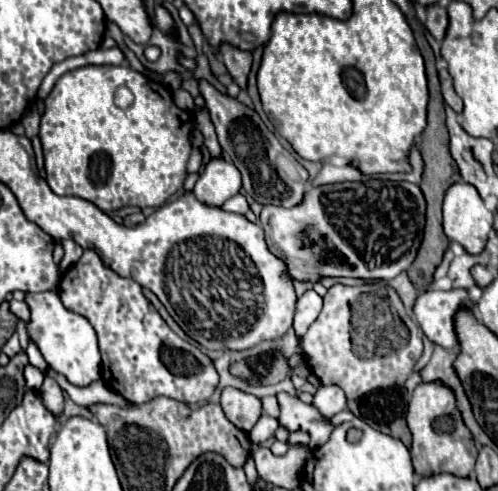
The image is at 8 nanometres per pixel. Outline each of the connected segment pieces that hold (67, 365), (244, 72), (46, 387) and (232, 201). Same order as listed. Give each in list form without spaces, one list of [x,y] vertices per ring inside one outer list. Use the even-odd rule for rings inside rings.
[[[57,292],[27,294],[25,302],[31,308],[31,322],[27,324],[31,340],[39,346],[45,362],[59,374],[63,374],[75,386],[89,386],[101,378],[101,352],[97,346],[97,334],[87,318],[67,310]]]
[[[221,44],[219,52],[221,52],[223,62],[225,62],[229,74],[233,76],[233,80],[239,84],[241,90],[247,90],[247,78],[249,78],[251,64],[253,64],[251,54],[249,52],[243,52],[239,48],[233,48],[229,44]]]
[[[45,376],[45,382],[41,386],[41,398],[43,398],[43,404],[53,414],[61,414],[63,412],[63,390],[59,388],[59,384],[53,378]]]
[[[237,194],[237,196],[233,196],[233,198],[229,198],[223,206],[221,206],[225,212],[237,212],[237,214],[247,214],[247,210],[249,210],[249,204],[247,204],[247,200],[245,200],[245,196],[243,194]]]

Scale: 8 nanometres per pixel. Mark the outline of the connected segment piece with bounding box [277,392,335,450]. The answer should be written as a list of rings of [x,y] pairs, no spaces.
[[[285,392],[277,394],[277,400],[281,406],[279,424],[285,426],[289,432],[295,432],[295,430],[309,432],[311,450],[323,446],[329,440],[329,434],[333,432],[335,426],[313,404],[305,404],[297,396],[289,396]]]

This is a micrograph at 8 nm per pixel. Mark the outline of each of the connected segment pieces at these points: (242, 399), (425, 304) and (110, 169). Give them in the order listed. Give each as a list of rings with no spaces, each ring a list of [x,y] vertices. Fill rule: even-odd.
[[[225,388],[221,394],[221,406],[225,416],[243,432],[251,432],[263,414],[263,404],[257,396],[245,394],[235,388]]]
[[[455,288],[449,292],[431,290],[425,294],[419,294],[413,314],[419,322],[425,336],[451,350],[459,350],[459,340],[455,332],[455,316],[461,308],[473,310],[473,300],[469,298],[465,288]]]
[[[83,66],[83,68],[77,68],[77,70],[71,70],[67,74],[63,74],[57,84],[53,86],[51,94],[45,98],[45,110],[43,110],[43,116],[41,116],[41,128],[39,128],[39,140],[41,140],[41,146],[43,146],[43,156],[45,156],[45,172],[47,172],[47,184],[49,188],[59,194],[59,196],[79,196],[87,202],[93,202],[99,210],[103,212],[111,212],[111,210],[119,210],[123,206],[139,206],[139,208],[145,208],[145,206],[153,206],[153,208],[159,208],[161,204],[165,204],[169,200],[169,196],[173,196],[177,190],[183,188],[183,180],[187,176],[185,172],[185,164],[189,160],[189,154],[191,154],[191,142],[189,142],[189,134],[191,134],[191,116],[183,110],[179,110],[171,98],[171,92],[169,88],[145,78],[143,74],[131,70],[129,66]],[[119,86],[127,86],[133,90],[133,94],[137,96],[137,108],[127,108],[127,110],[121,110],[113,104],[113,94]]]

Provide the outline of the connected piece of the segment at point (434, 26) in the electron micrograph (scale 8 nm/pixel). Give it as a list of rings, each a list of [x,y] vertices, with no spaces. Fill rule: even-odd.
[[[429,4],[427,8],[427,20],[425,20],[425,28],[431,32],[431,36],[441,42],[443,36],[445,36],[445,30],[447,30],[447,24],[449,24],[449,18],[447,18],[447,10],[441,8],[439,4]]]

